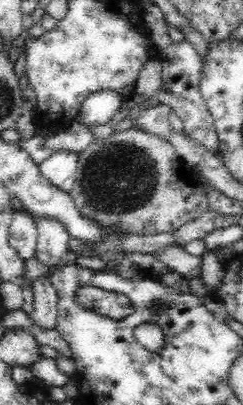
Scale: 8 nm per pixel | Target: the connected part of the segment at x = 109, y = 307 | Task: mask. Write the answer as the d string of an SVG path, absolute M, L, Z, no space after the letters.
M93 285L77 287L73 300L83 310L113 320L122 319L133 312L131 301L125 295L108 288L102 289Z

